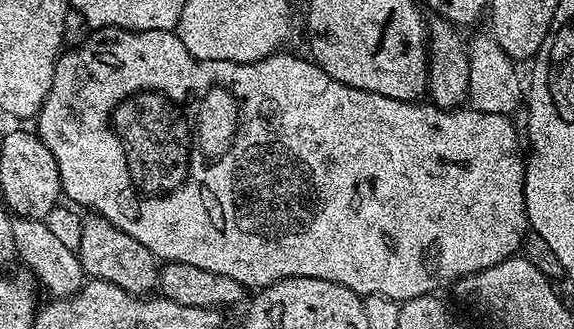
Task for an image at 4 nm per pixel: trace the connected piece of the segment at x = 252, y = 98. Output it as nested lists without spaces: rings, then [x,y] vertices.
[[[95,29],[89,34],[81,44],[75,44],[67,48],[59,56],[54,68],[54,78],[52,87],[44,99],[42,109],[36,118],[36,132],[42,141],[52,151],[56,159],[56,167],[60,171],[62,180],[62,192],[68,198],[71,197],[78,205],[83,205],[86,211],[93,211],[95,214],[110,220],[120,231],[127,233],[142,243],[155,258],[163,262],[175,261],[176,263],[188,263],[192,267],[204,267],[204,271],[212,271],[220,275],[228,275],[232,279],[239,281],[241,285],[247,287],[265,287],[274,281],[282,280],[285,277],[308,276],[312,279],[330,280],[332,283],[343,284],[350,288],[361,298],[368,296],[382,296],[390,301],[399,303],[408,299],[425,297],[437,294],[438,289],[453,286],[460,277],[469,277],[472,273],[479,273],[504,259],[515,256],[522,248],[528,232],[528,222],[526,220],[526,161],[524,160],[524,149],[518,146],[520,133],[514,129],[511,118],[507,115],[488,115],[469,107],[459,107],[457,109],[441,109],[433,103],[423,103],[422,101],[401,101],[400,99],[388,99],[388,95],[376,95],[372,91],[360,91],[356,87],[348,87],[332,75],[324,72],[319,65],[315,65],[313,60],[305,56],[293,57],[286,51],[279,51],[265,57],[262,61],[252,63],[232,63],[231,61],[209,61],[208,59],[196,59],[184,47],[184,43],[179,39],[174,31],[136,31],[135,29]]]

